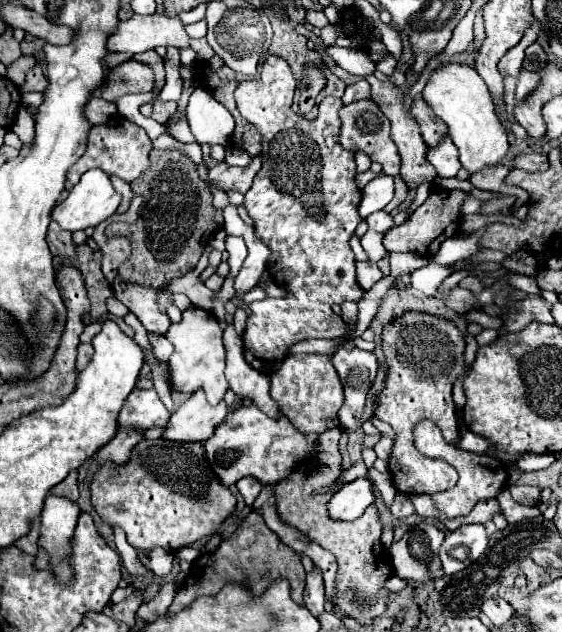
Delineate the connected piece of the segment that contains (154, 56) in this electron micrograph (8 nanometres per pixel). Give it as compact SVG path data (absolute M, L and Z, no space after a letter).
M148 50L140 53L140 55L134 55L134 59L142 61L142 63L148 63L154 69L156 89L160 89L164 85L164 63L162 63L162 57L155 50Z

